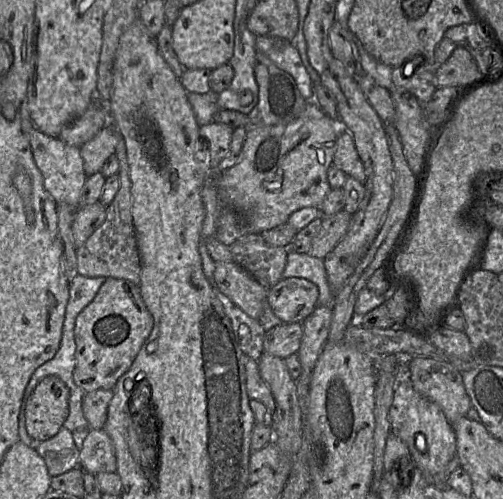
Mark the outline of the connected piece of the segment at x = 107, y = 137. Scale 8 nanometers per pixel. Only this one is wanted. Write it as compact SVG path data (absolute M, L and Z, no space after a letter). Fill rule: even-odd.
M104 127L80 147L84 171L87 176L101 171L108 157L115 153L116 145L116 129Z

